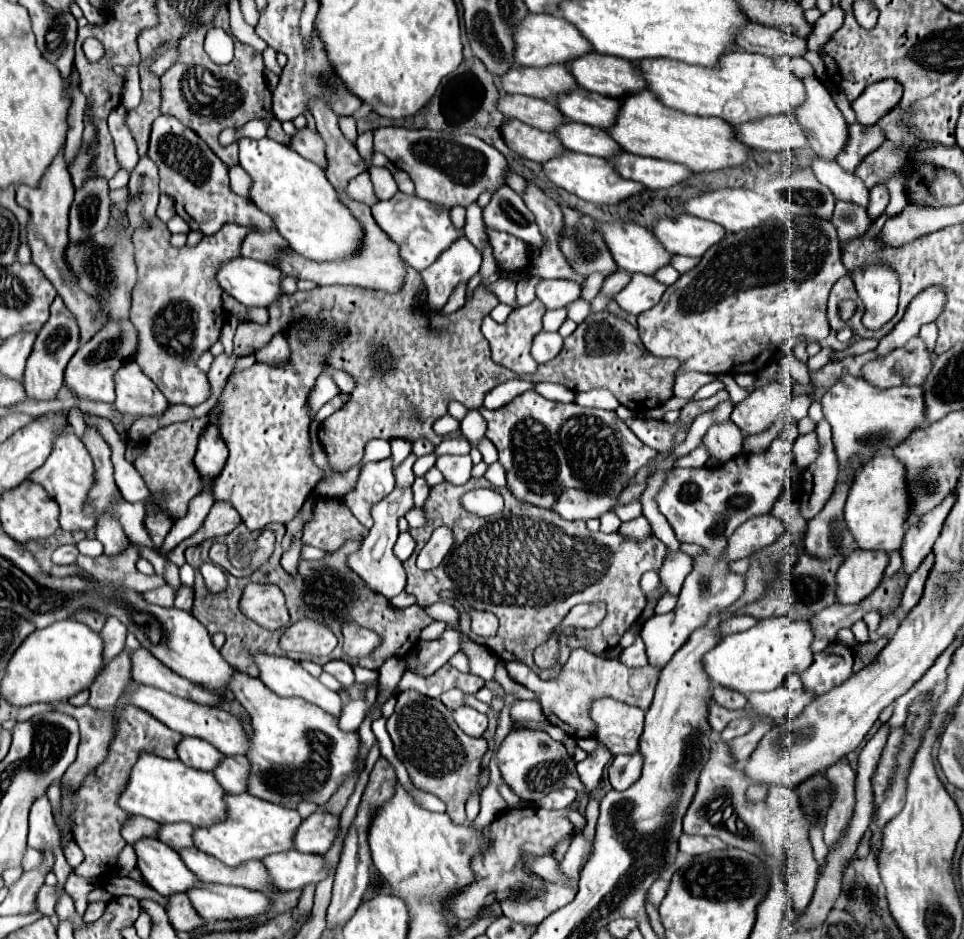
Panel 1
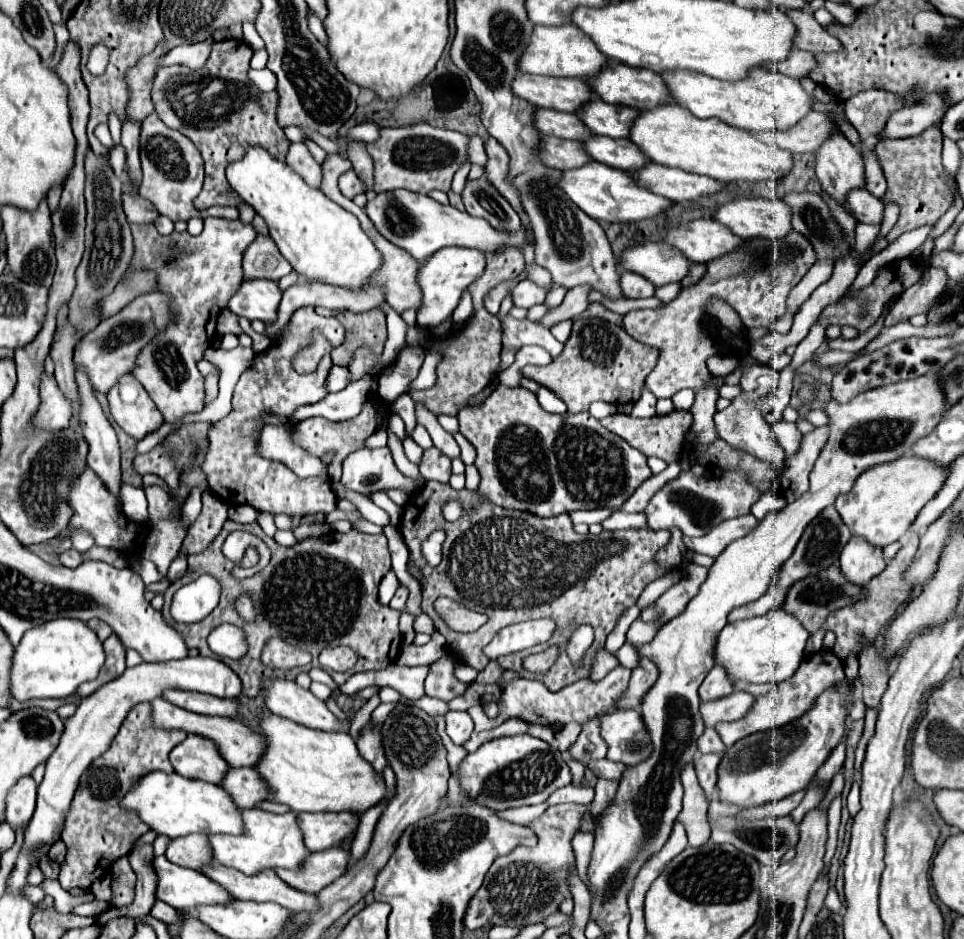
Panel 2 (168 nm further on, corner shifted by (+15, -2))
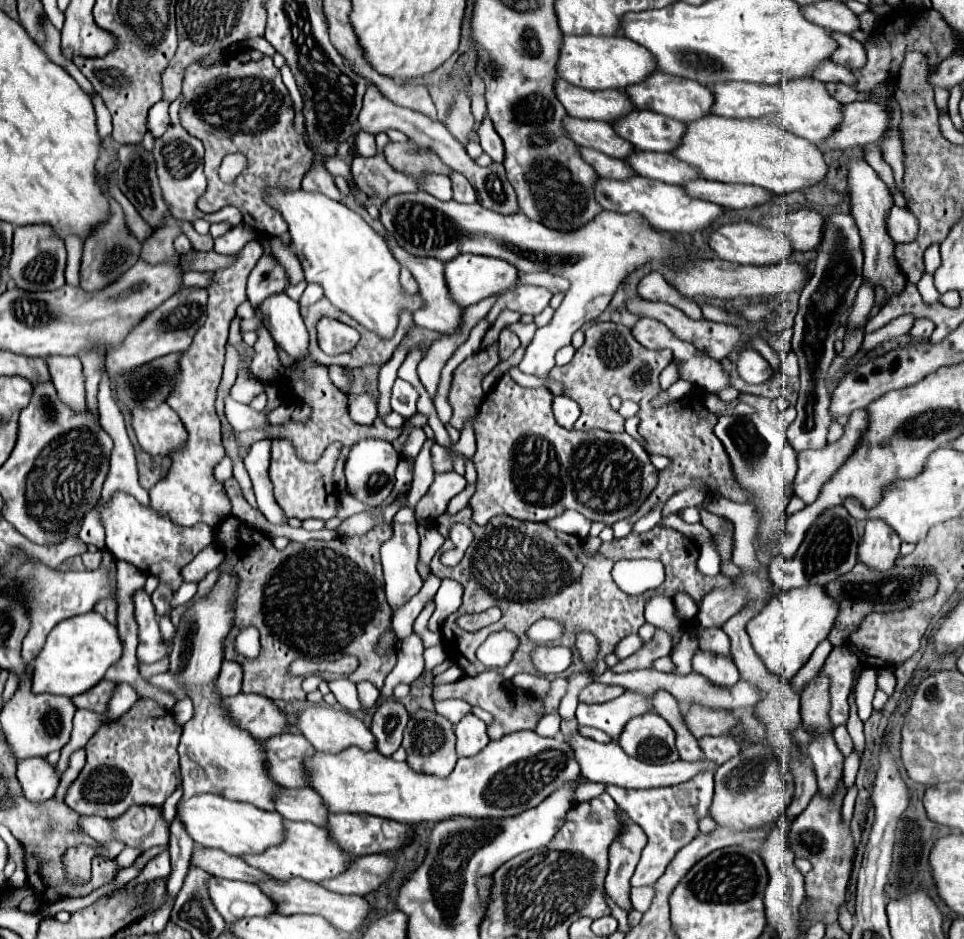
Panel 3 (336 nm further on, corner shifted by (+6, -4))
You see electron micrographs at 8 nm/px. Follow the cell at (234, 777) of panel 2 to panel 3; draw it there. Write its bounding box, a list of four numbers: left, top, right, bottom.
[276,788,330,826]

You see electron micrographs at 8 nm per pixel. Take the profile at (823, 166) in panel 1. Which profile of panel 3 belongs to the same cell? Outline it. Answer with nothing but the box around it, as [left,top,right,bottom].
[888,206,918,242]

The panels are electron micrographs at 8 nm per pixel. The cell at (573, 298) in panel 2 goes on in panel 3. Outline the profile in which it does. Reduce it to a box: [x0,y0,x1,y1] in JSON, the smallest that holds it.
[512,322,536,348]

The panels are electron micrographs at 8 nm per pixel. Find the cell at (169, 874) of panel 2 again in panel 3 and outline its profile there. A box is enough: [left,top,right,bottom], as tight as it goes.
[208,878,278,922]

